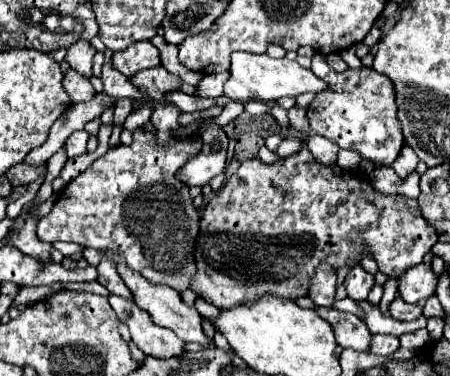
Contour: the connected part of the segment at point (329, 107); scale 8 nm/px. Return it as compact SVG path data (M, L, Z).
M314 53L312 57L312 71L320 75L330 89L318 93L308 107L310 129L334 141L340 149L358 151L362 159L390 167L404 147L400 121L396 117L396 89L392 89L392 81L368 67L336 73L320 53Z

